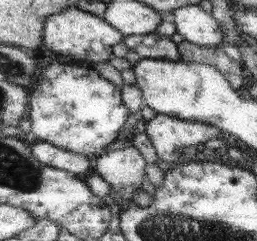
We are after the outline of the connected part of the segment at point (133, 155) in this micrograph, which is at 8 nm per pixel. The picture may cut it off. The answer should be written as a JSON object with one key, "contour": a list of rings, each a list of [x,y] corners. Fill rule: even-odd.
{"contour":[[[136,146],[108,151],[107,154],[96,159],[95,165],[96,172],[110,183],[110,186],[127,204],[132,202],[132,196],[142,188],[142,180],[146,178],[146,157],[140,153],[140,149]]]}

